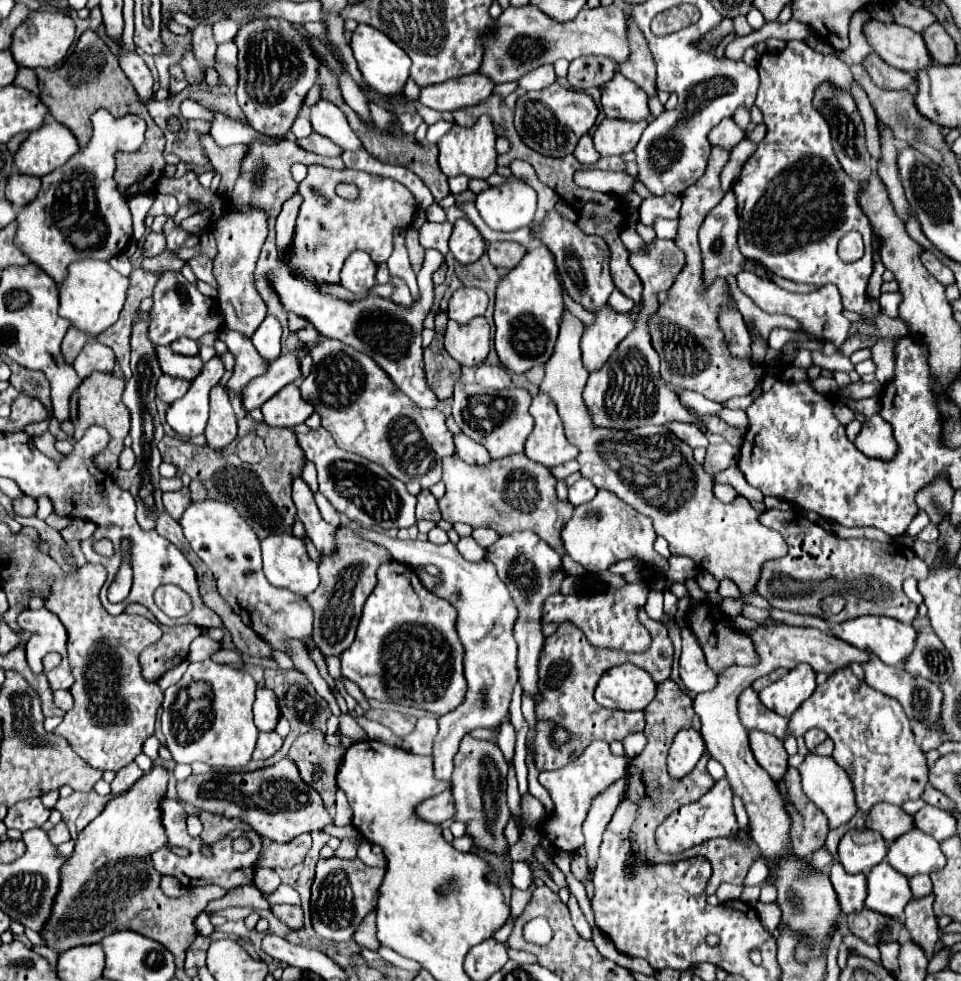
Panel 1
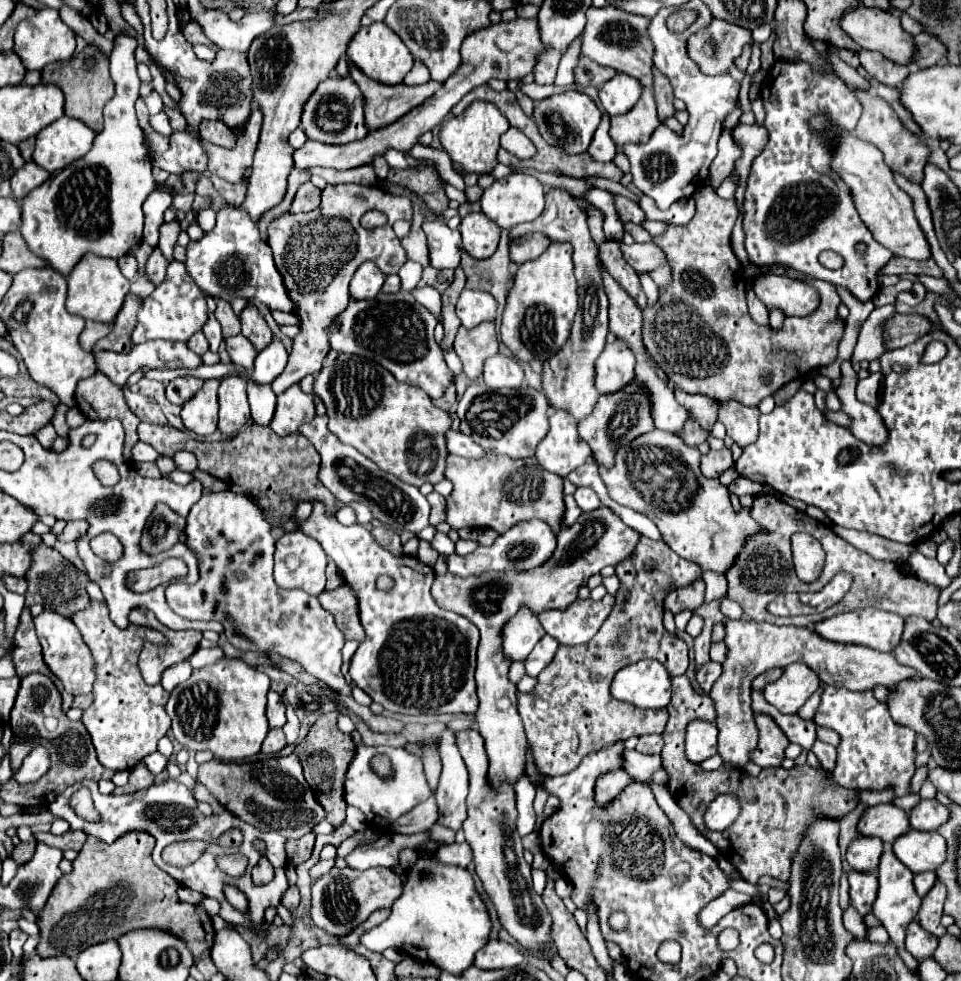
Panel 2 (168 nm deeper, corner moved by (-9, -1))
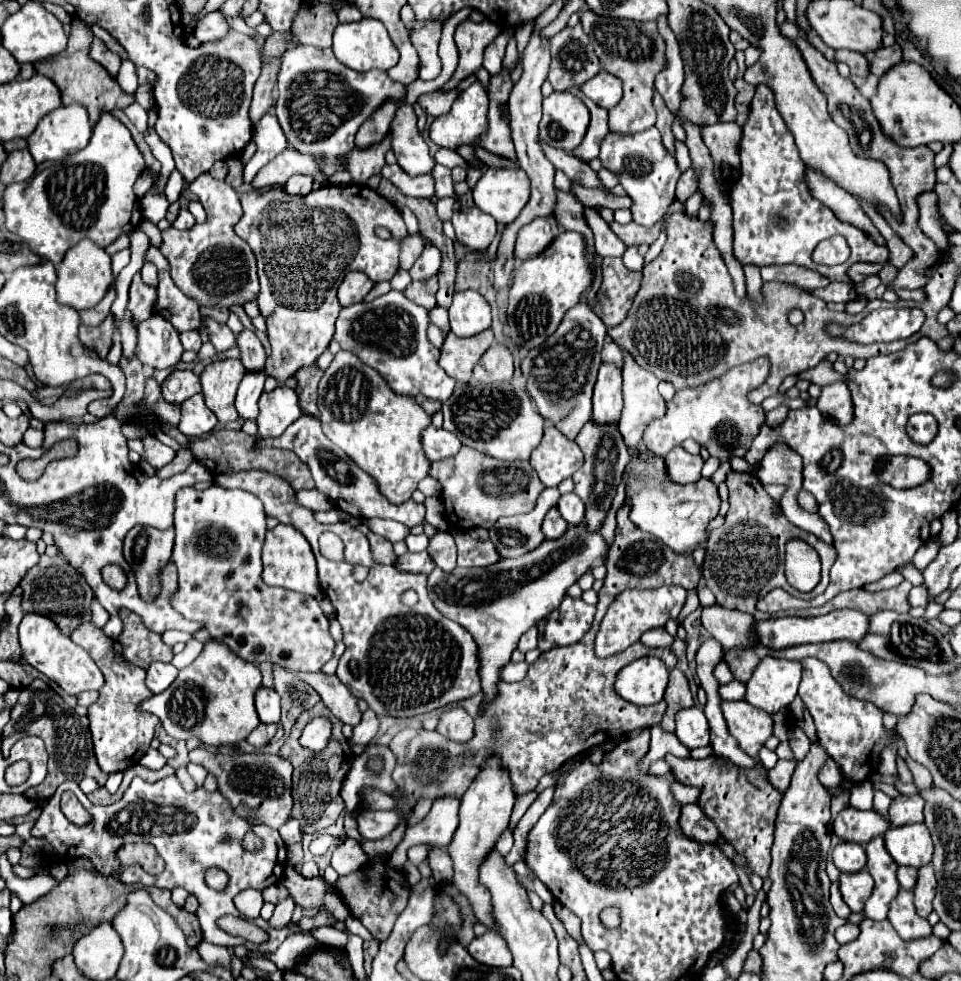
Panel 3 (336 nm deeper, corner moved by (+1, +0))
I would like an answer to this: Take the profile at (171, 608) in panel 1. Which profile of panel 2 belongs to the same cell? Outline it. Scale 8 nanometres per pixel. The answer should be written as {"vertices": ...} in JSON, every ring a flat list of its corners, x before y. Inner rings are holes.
{"vertices":[[235,492,205,494,197,504,193,504,187,516,187,542,199,556,201,578,197,584,174,581,167,586,167,602,175,614,187,620,217,620,225,628,227,640,239,650,259,650,275,652,279,656,291,658,305,672,313,674,317,680,327,682,341,696,351,696,351,686,341,674,341,648,345,644,343,634,337,630,333,616,319,604,315,596,303,590,281,590,273,580,273,550,275,536,267,524,263,512,253,504,249,496]]}

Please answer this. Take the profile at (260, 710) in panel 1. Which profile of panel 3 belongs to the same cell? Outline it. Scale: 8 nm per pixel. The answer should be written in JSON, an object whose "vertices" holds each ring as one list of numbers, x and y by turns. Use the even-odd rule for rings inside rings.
{"vertices":[[259,687,255,693,255,707,261,723,279,723,279,717,281,717,279,695,273,689]]}

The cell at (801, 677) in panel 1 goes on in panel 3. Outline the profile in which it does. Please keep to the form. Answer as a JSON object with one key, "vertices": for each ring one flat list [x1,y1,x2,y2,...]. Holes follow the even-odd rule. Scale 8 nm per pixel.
{"vertices":[[765,655,747,681,745,701,759,709,765,709,767,713,777,713,795,699,799,681,799,661,783,661,775,659,773,655]]}

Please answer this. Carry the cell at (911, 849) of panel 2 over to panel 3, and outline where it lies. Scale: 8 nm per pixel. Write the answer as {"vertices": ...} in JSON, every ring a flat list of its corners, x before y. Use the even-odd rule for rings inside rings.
{"vertices":[[923,823,889,829,885,833,885,843,889,855,895,859,897,865,919,869,933,857,933,841]]}

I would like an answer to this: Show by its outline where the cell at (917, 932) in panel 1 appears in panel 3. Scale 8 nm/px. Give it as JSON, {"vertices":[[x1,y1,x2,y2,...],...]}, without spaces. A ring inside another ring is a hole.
{"vertices":[[931,863,923,865,919,869,917,885,915,885,915,907,921,917,927,917,933,911,931,901,935,897,935,885,937,885,937,881,935,881,935,873,933,873]]}

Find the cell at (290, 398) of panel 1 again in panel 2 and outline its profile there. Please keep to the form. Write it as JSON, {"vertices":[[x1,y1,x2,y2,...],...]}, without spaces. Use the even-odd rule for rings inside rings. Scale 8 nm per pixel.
{"vertices":[[293,386,277,396,275,416,271,420,271,428,279,436,287,436,299,430,301,424,311,422,315,418,315,402,313,396,303,392,301,386]]}

